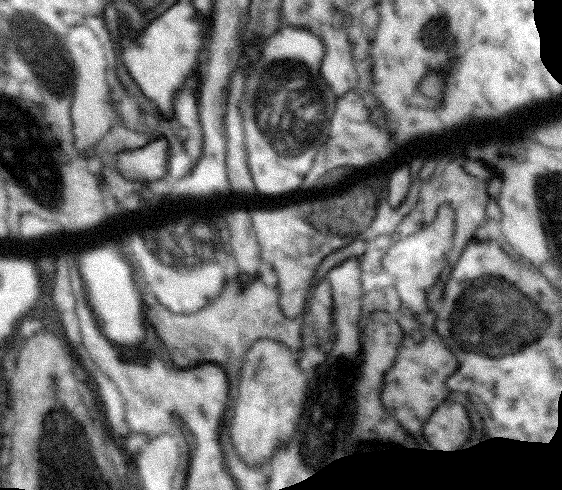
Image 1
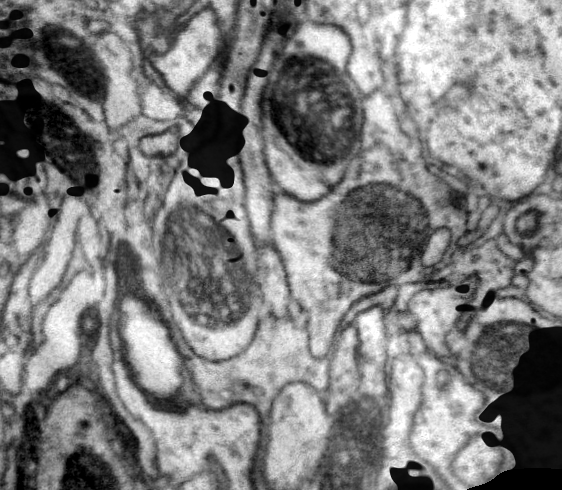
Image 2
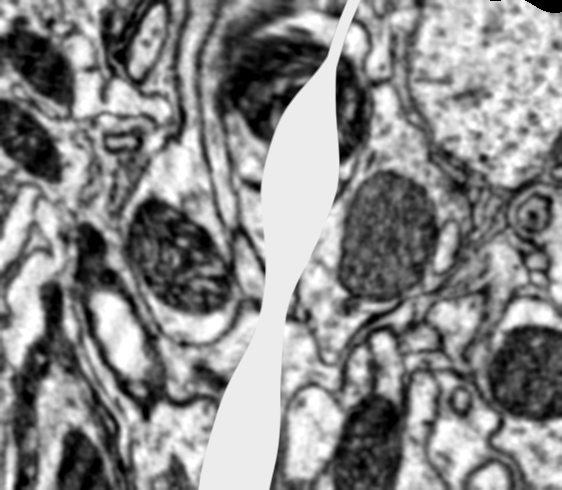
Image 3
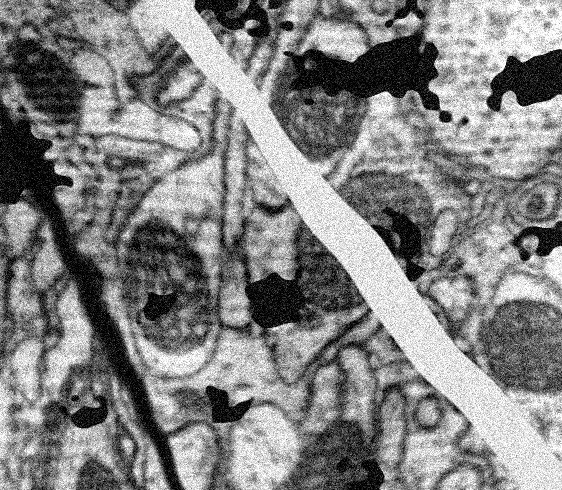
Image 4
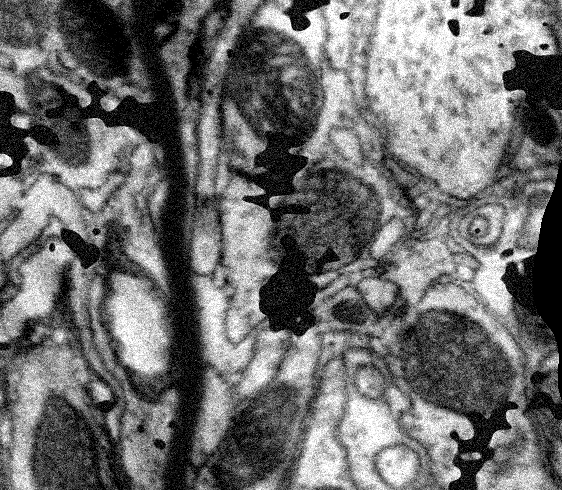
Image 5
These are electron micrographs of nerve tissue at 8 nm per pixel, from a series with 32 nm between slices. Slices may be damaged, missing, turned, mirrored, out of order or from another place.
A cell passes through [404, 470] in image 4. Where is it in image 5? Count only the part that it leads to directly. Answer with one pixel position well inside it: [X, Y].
[371, 425]

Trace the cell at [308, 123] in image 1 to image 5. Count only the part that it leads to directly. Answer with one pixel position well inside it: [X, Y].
[275, 90]

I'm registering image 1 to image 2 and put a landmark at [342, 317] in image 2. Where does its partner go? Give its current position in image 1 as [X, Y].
[314, 276]

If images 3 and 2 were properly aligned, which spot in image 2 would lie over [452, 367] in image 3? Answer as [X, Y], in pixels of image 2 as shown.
[431, 353]

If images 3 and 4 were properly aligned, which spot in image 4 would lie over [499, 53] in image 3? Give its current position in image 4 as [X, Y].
[505, 45]

